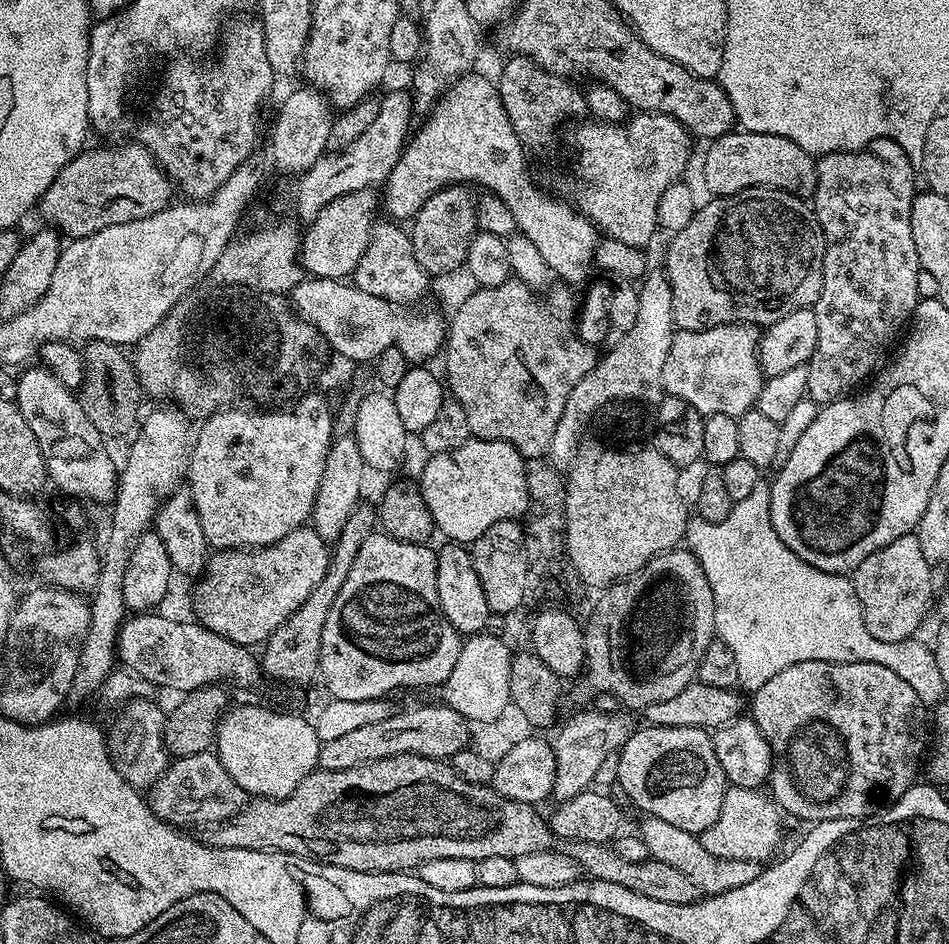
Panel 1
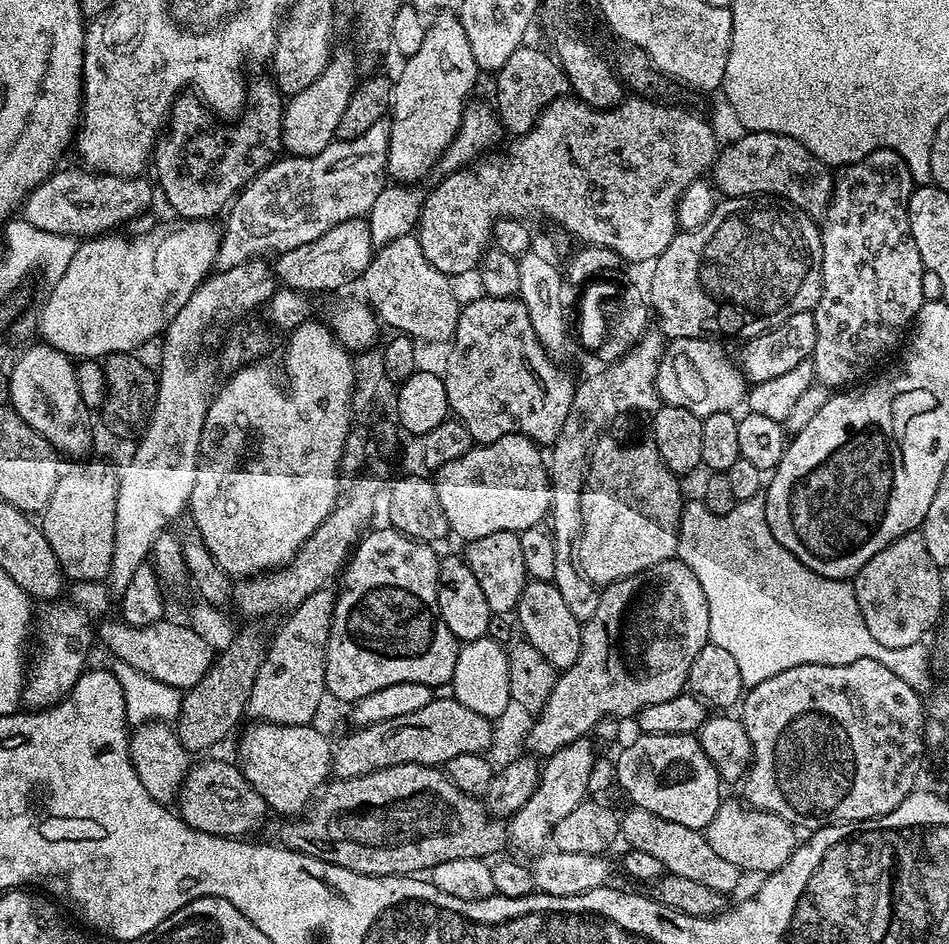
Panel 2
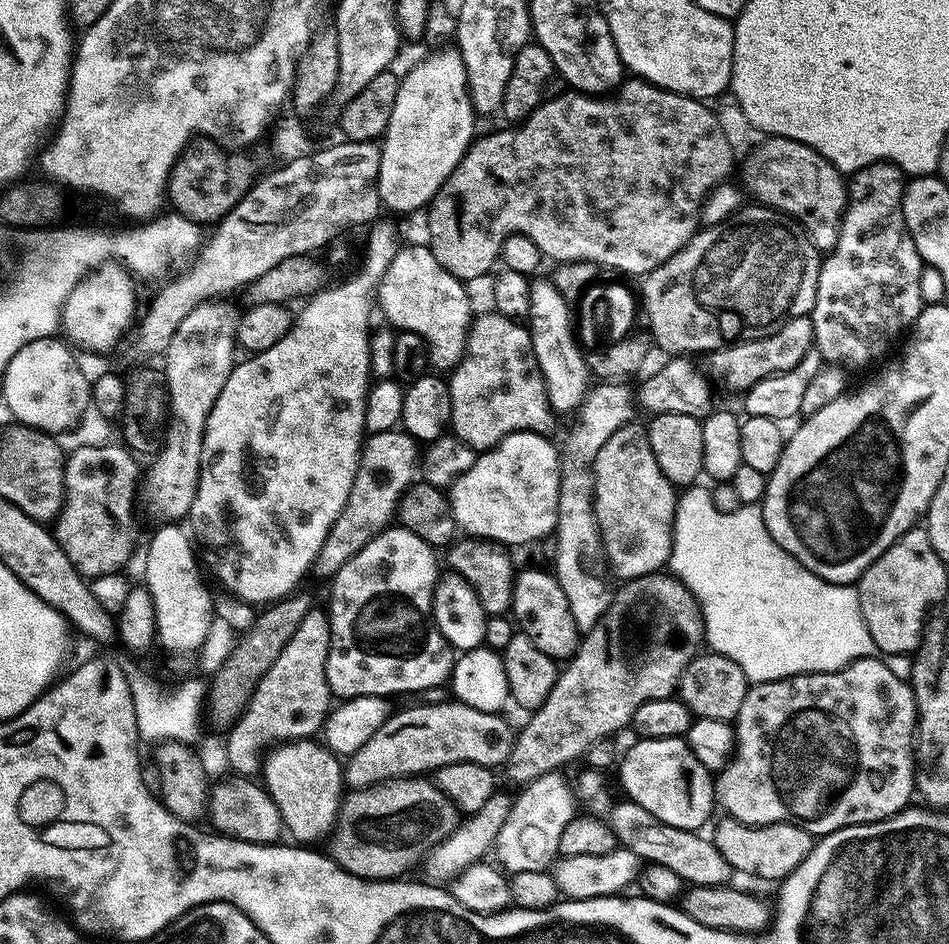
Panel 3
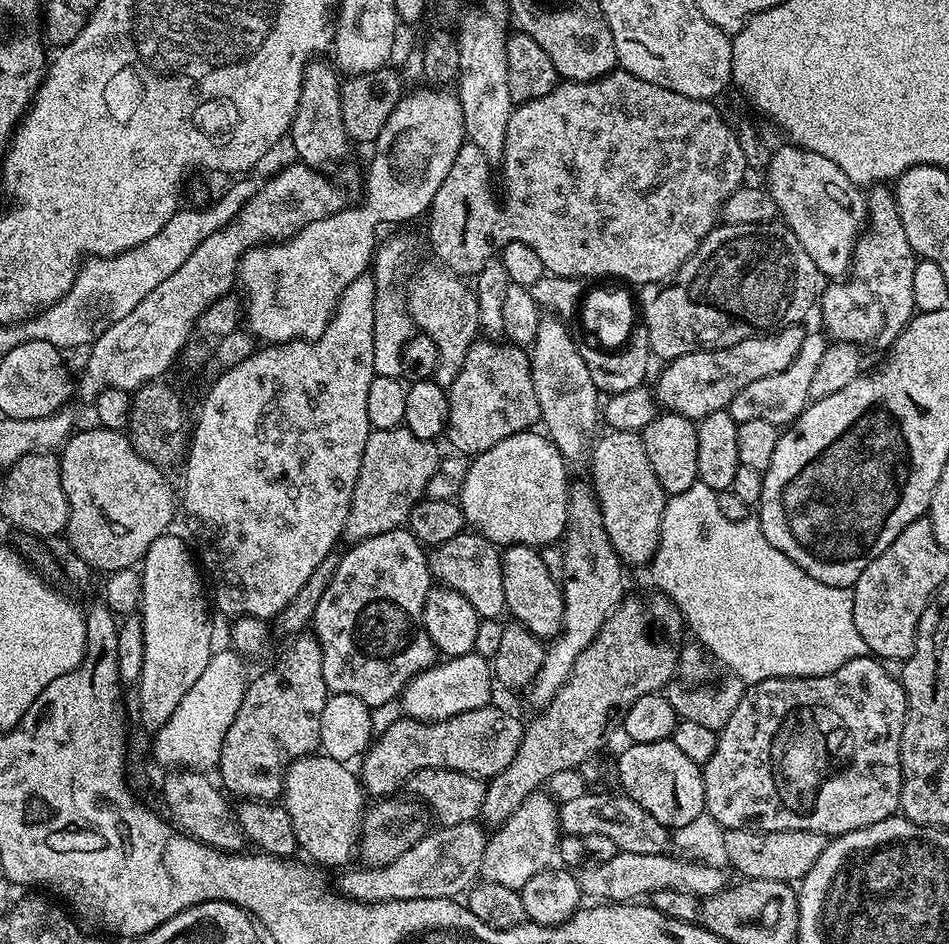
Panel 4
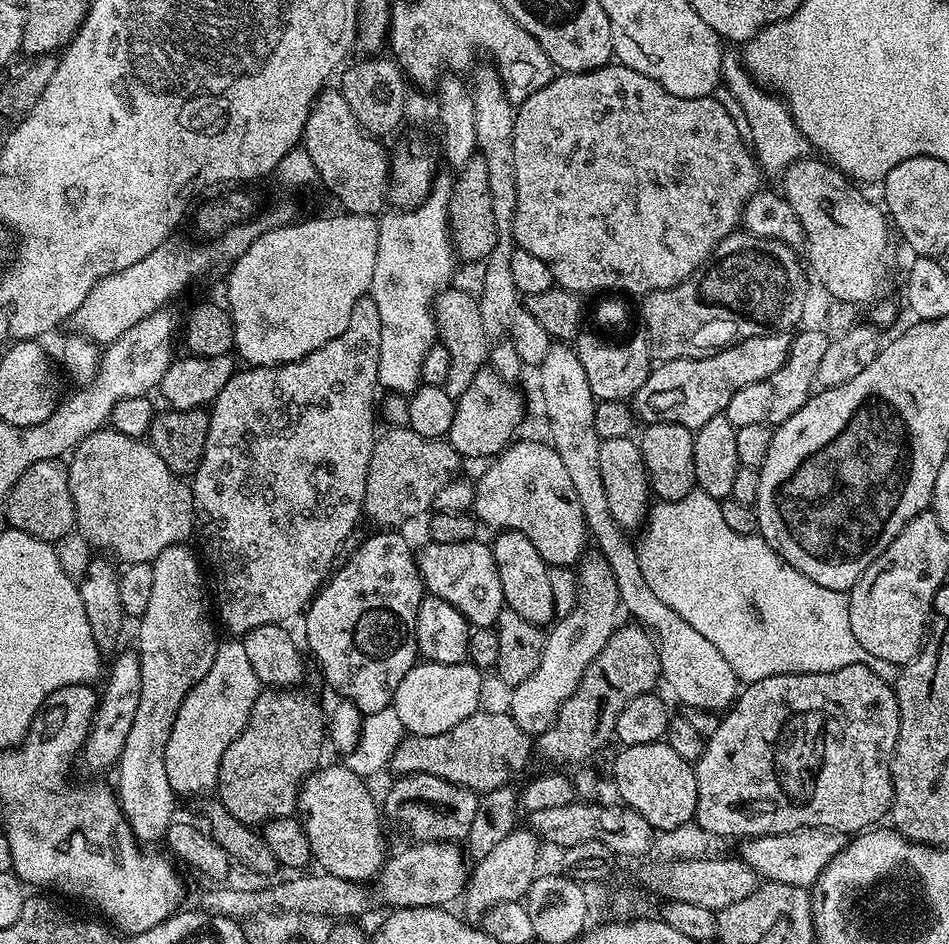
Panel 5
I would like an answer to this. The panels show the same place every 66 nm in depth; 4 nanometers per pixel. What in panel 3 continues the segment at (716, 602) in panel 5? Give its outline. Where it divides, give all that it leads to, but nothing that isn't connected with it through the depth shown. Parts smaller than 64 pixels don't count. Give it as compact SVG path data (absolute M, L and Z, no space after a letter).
M688 486L677 495L676 513L672 519L672 547L668 549L667 567L671 575L677 580L681 580L686 586L693 600L696 601L696 607L699 609L700 619L702 621L702 636L706 641L707 647L719 655L725 655L730 661L737 663L741 667L743 674L752 684L765 684L771 680L781 680L787 676L797 676L807 672L833 672L842 670L848 664L854 663L855 660L861 660L867 656L876 656L878 649L874 638L870 638L870 632L866 630L866 624L862 618L858 594L852 584L835 584L826 582L818 578L802 562L798 562L770 534L770 530L764 521L764 510L760 504L741 504L738 510L733 512L723 512L714 506L711 491L706 487Z

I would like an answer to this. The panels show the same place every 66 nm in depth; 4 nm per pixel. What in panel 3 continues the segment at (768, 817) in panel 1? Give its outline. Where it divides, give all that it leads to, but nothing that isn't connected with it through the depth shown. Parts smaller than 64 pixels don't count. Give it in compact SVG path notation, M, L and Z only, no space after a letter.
M731 818L718 820L715 821L716 829L710 832L718 854L722 854L737 873L745 872L760 880L783 880L793 872L798 862L802 862L802 858L806 858L814 843L811 834L793 824L743 824Z

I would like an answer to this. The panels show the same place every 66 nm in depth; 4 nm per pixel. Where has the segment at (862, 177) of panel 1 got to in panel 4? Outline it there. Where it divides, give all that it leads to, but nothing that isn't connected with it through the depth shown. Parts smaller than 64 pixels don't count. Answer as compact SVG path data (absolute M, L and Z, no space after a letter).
M884 182L871 185L866 192L866 203L868 218L860 239L856 241L856 249L852 251L850 275L843 282L829 283L832 285L825 292L823 289L818 312L820 308L823 331L833 341L841 340L864 350L888 350L917 311L914 266L918 257L902 227L895 191Z

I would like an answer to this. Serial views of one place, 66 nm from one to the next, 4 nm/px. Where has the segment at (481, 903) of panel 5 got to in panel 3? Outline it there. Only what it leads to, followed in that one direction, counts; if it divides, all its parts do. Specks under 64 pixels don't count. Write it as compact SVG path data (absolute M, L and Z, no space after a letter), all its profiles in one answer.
M560 770L547 772L523 785L517 791L520 793L515 793L510 814L506 814L506 822L502 822L502 830L498 830L494 845L495 863L505 873L545 871L557 859L560 851L558 838L562 838L562 830L566 830L578 812L573 785L564 774Z

